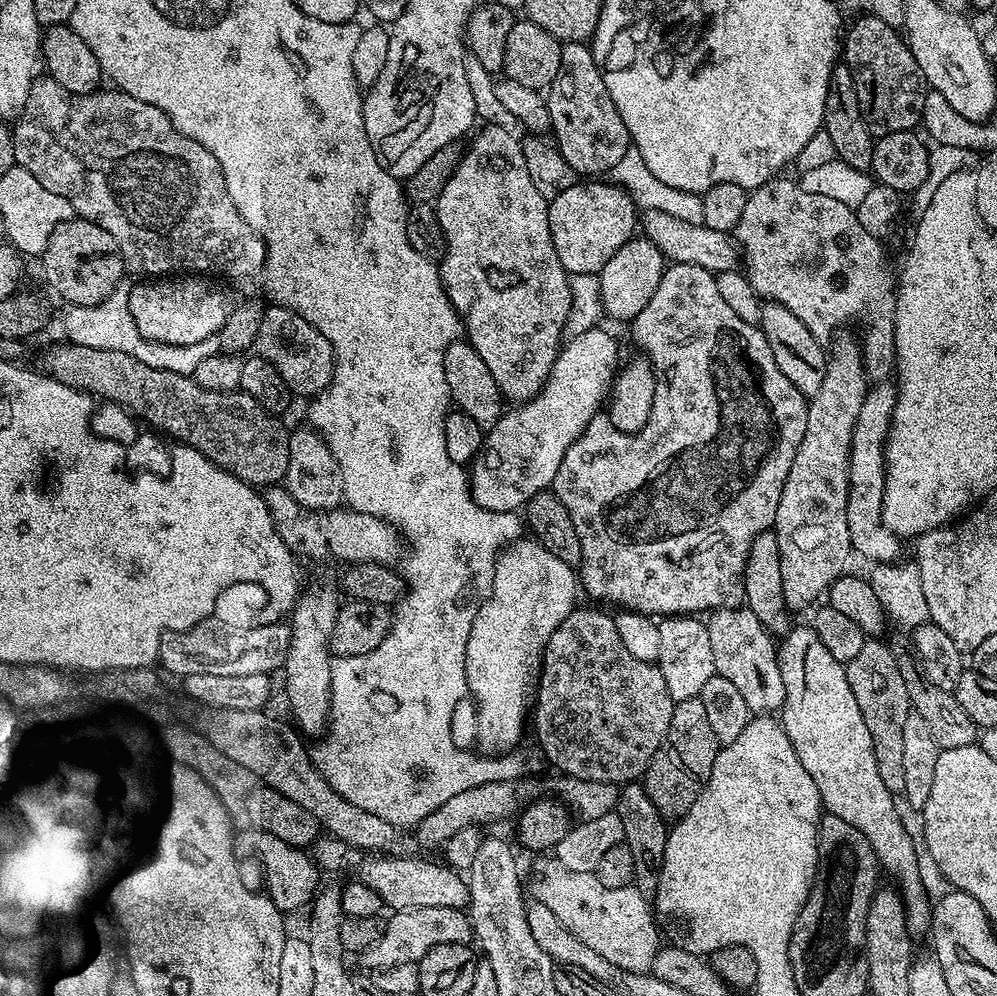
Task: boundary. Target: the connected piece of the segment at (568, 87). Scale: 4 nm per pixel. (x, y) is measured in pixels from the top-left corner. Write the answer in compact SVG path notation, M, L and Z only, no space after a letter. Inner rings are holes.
M570 42L561 43L560 49L560 73L546 92L552 119L550 132L556 135L554 143L573 172L584 178L596 178L599 172L608 174L626 154L630 145L626 122L622 122L614 98L610 98L610 90L606 90L591 47L587 43Z

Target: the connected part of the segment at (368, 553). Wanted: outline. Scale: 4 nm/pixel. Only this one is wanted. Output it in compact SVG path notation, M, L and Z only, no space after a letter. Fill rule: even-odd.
M272 486L263 493L270 516L278 530L282 542L286 542L294 554L304 548L304 538L308 538L308 548L312 552L324 554L328 551L348 551L348 564L395 565L401 559L400 544L402 532L387 520L351 510L313 510L304 508L283 486Z

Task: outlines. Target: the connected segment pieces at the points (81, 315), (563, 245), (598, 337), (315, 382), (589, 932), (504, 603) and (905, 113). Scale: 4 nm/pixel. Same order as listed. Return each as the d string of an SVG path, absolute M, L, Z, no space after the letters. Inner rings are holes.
M122 282L107 298L94 306L71 305L64 316L64 332L68 335L65 337L71 343L94 346L98 350L122 350L122 354L130 354L130 358L138 358L138 362L146 362L146 366L154 366L154 370L170 370L183 376L191 376L206 358L217 355L217 345L212 342L190 346L165 346L147 340L138 330L138 326L134 326L134 318L130 314L129 291L129 285Z
M577 182L562 190L557 196L548 200L548 217L550 218L550 238L554 238L554 250L558 250L558 262L573 277L599 274L606 262L622 250L626 241L633 239L635 230L638 228L638 205L632 194L625 187L611 182Z
M597 326L582 334L571 337L561 347L560 354L544 387L533 400L525 400L517 412L505 411L493 428L487 429L482 454L477 456L470 468L472 498L491 512L514 512L523 509L534 494L545 491L562 466L566 450L583 434L588 424L605 407L609 399L614 377L618 372L620 348L616 340L604 329Z
M268 306L263 309L254 352L282 374L282 382L286 382L297 397L311 398L330 386L336 365L336 354L330 342L314 325L306 322L306 318L288 308Z
M542 856L534 868L532 884L528 886L531 895L543 904L550 905L557 912L564 913L565 927L586 946L590 946L602 958L614 964L616 968L627 972L648 972L656 961L656 956L662 947L660 928L652 911L651 903L644 898L645 893L636 886L610 887L599 882L595 872L569 870L554 856Z
M535 538L514 540L496 557L492 594L476 615L466 644L468 687L476 695L476 736L485 753L511 753L523 738L524 723L530 720L534 677L548 639L576 611L576 595L581 592L577 569L562 562L558 554L550 554Z
M861 14L843 33L842 60L854 78L862 118L873 137L911 132L921 123L926 99L924 75L914 62L907 39L893 25L877 16Z

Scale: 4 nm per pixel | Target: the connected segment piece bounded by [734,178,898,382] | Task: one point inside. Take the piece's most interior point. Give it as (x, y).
(809, 253)

